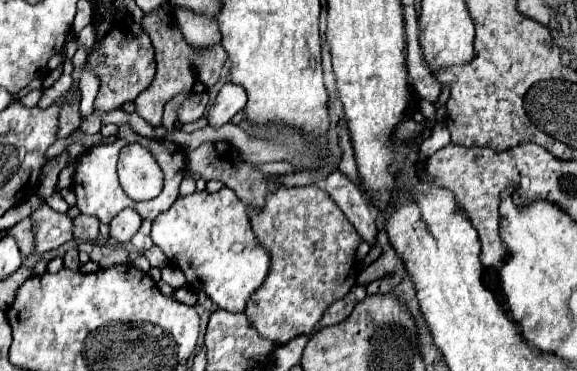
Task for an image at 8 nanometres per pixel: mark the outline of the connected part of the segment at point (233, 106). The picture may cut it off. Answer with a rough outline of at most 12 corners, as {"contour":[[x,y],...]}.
{"contour":[[223,84],[211,110],[209,124],[229,122],[247,104],[247,92]]}

